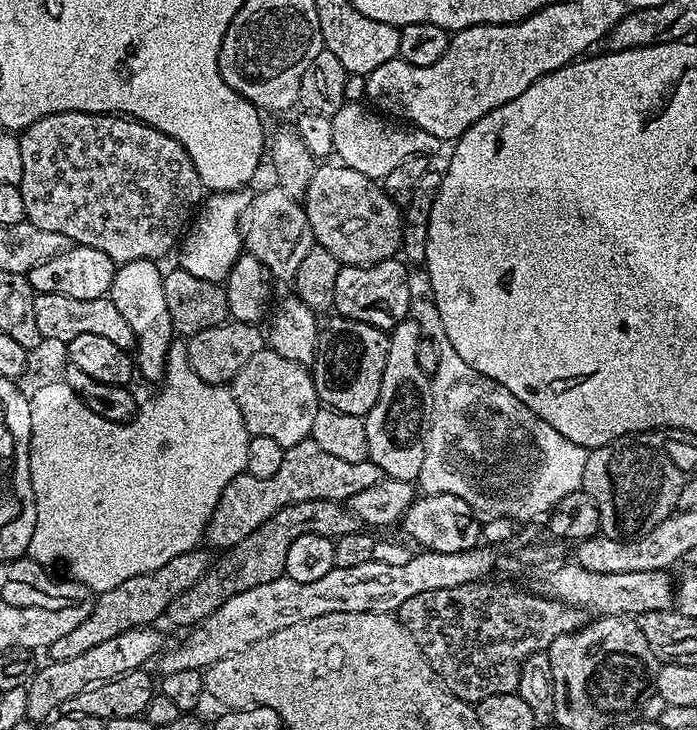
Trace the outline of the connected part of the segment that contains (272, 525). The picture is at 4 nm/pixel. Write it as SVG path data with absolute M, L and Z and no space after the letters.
M311 500L310 502L294 502L274 518L266 518L254 534L242 538L242 542L227 549L220 561L213 563L208 572L190 590L178 594L174 602L170 602L166 613L169 620L176 628L191 629L201 624L222 602L234 598L234 594L242 594L242 590L254 590L254 586L262 586L262 582L274 582L279 576L284 575L286 554L290 546L302 534L322 534L323 536L337 537L342 534L354 534L361 531L360 519L339 500Z

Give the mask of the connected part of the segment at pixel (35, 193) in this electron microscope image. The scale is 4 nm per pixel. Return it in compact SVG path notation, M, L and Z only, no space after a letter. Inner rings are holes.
M50 114L38 118L38 122L19 133L18 139L22 150L22 178L18 187L27 223L38 226L38 230L66 234L73 245L102 250L118 266L135 260L159 261L172 247L173 251L194 209L201 203L202 172L190 162L184 147L149 124L123 114Z

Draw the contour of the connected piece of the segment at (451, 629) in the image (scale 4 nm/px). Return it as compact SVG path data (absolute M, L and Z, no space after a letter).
M481 582L478 584L467 584L466 586L454 586L450 590L426 590L426 594L414 594L407 602L402 602L398 609L398 618L410 630L410 634L416 640L416 644L422 650L422 654L430 662L430 666L444 679L445 686L448 687L458 698L462 698L467 704L477 705L482 698L490 698L494 694L510 694L516 692L520 687L520 667L536 652L547 652L548 647L554 642L554 638L562 638L567 632L577 632L586 623L585 609L575 608L561 600L551 600L548 596L541 596L535 590L523 592L520 588L515 588L512 584L488 584L492 582Z

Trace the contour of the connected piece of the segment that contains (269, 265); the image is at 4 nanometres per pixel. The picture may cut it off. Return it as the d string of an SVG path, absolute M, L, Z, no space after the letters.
M278 186L253 195L240 222L242 244L246 252L258 258L277 281L291 281L298 274L298 265L314 247L310 222L304 213L303 203L297 197L286 194Z

